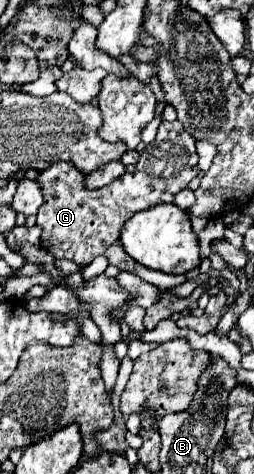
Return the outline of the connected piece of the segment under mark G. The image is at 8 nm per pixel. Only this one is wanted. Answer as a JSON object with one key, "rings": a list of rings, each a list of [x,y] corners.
{"rings":[[[162,121],[156,141],[144,147],[136,169],[94,191],[84,189],[84,175],[72,167],[72,163],[54,163],[40,171],[36,179],[44,195],[36,221],[42,229],[40,245],[58,259],[70,259],[76,265],[86,267],[94,257],[102,255],[112,243],[116,243],[122,225],[134,213],[158,203],[172,203],[174,195],[186,189],[198,173],[200,169],[194,139],[180,121]]]}

